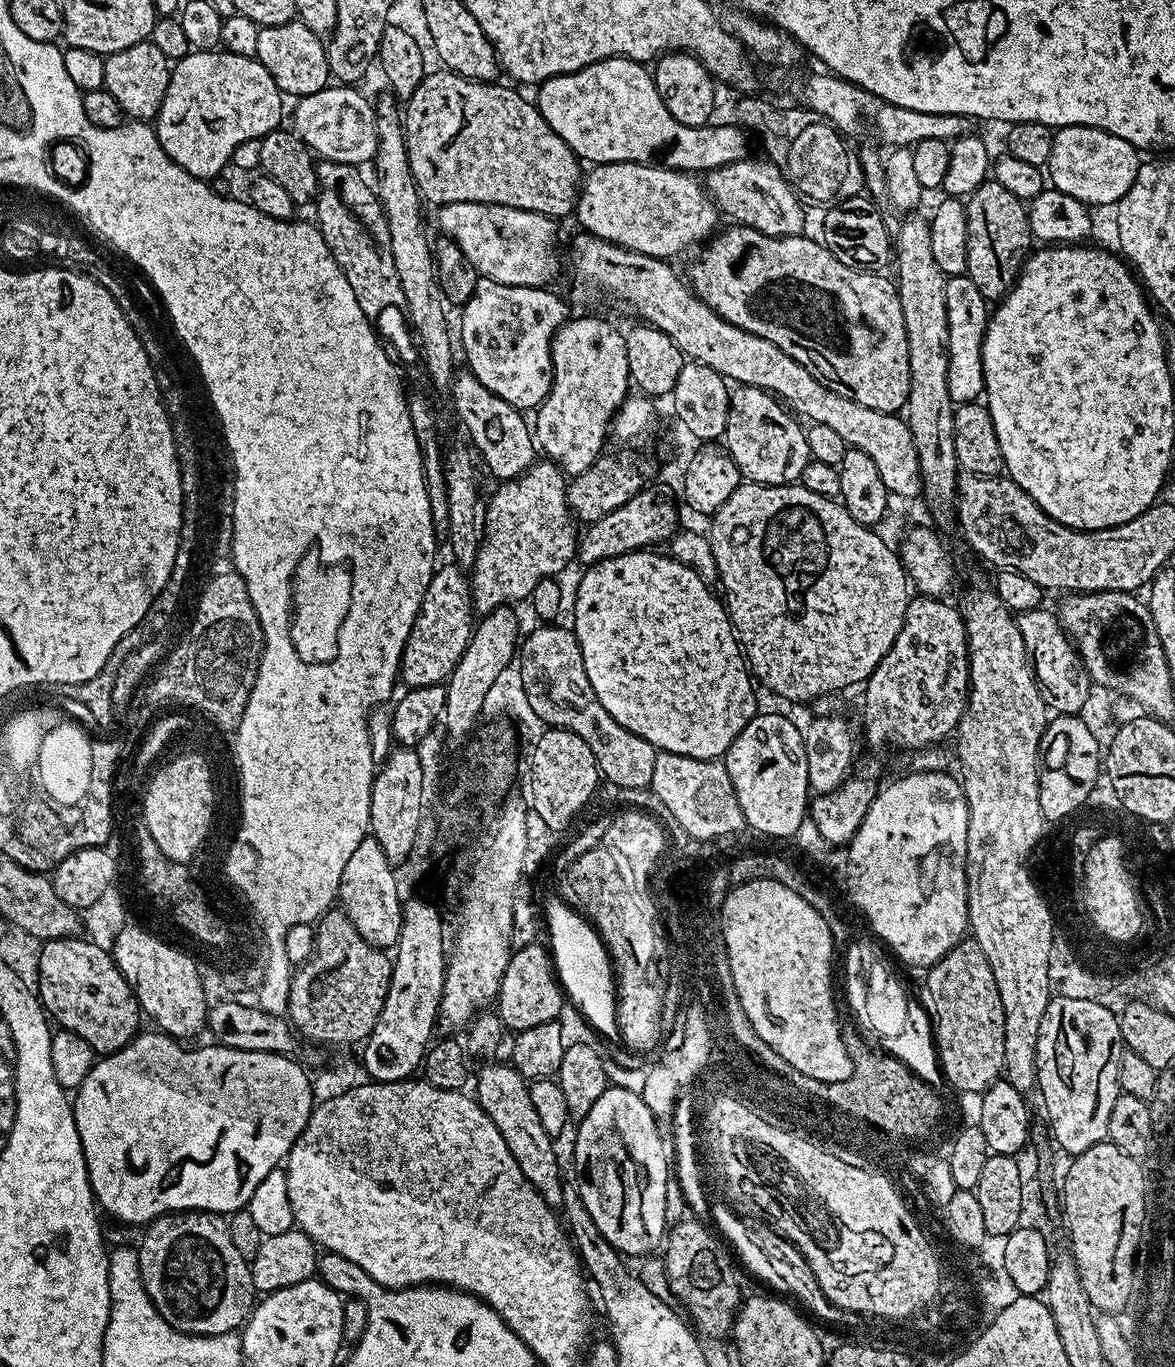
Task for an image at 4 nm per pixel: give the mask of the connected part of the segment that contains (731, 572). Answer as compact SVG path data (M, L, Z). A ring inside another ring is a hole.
M742 482L736 487L734 494L730 494L730 498L726 498L726 502L722 502L720 509L712 513L710 523L712 523L712 529L707 529L706 535L714 552L714 562L716 563L715 573L718 577L719 587L724 587L725 593L723 592L723 595L726 597L728 619L732 622L732 631L735 632L736 638L740 642L740 647L746 657L746 664L750 669L751 675L759 683L761 680L774 695L781 696L784 700L809 700L809 702L815 702L832 694L828 692L840 692L843 688L850 687L851 684L857 684L857 686L863 685L878 666L878 662L882 662L882 658L888 653L890 646L894 646L894 638L898 638L898 630L902 630L906 606L910 599L910 581L905 573L903 564L900 563L899 555L894 551L893 545L891 548L876 533L876 530L873 530L871 527L854 522L854 518L850 518L850 514L844 509L843 504L837 502L835 499L827 500L826 498L822 498L822 494L813 494L812 491L803 488L799 482L790 484L753 484L751 482ZM798 500L816 500L816 512L820 514L820 518L826 524L826 534L828 534L828 544L830 544L830 562L828 562L828 570L824 572L822 582L818 582L812 588L812 592L808 594L806 612L784 612L784 600L782 600L782 594L778 594L780 592L778 580L776 578L772 580L772 572L770 570L760 570L760 560L756 560L756 558L744 560L744 558L746 558L746 554L752 554L752 552L746 552L746 548L750 548L750 550L756 548L758 538L756 536L750 536L750 534L758 534L764 528L766 520L770 518L770 504L792 504L792 502L798 502Z

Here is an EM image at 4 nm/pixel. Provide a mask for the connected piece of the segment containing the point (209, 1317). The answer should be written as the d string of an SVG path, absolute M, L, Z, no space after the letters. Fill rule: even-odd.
M195 1210L174 1212L153 1220L143 1232L144 1241L138 1244L140 1277L158 1314L162 1314L172 1328L192 1336L217 1336L237 1331L252 1315L258 1300L252 1269L249 1261L244 1260L238 1250L234 1250L234 1238L230 1238L228 1221L221 1213Z

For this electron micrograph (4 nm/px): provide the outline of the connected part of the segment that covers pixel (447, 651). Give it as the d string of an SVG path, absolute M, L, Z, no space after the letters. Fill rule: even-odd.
M448 567L436 569L431 573L428 584L424 588L422 602L419 604L419 612L415 616L414 624L411 627L410 635L403 650L401 664L401 683L408 688L420 688L447 681L456 669L469 638L472 637L474 609L472 607L472 593L468 589L467 577L460 572L454 574Z

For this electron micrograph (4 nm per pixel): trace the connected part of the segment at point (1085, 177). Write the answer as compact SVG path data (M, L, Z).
M1068 124L1064 128L1055 129L1052 137L1052 149L1048 155L1046 176L1051 187L1057 188L1062 194L1070 194L1070 198L1081 200L1085 206L1092 204L1115 205L1130 190L1136 177L1138 167L1138 150L1130 142L1118 138L1101 128L1091 128L1085 124Z

